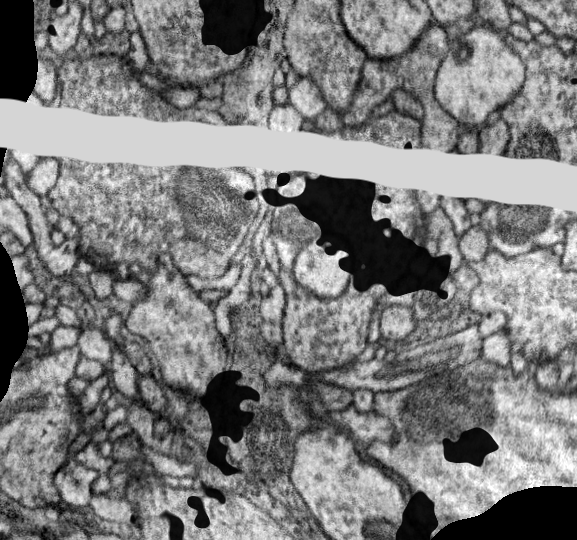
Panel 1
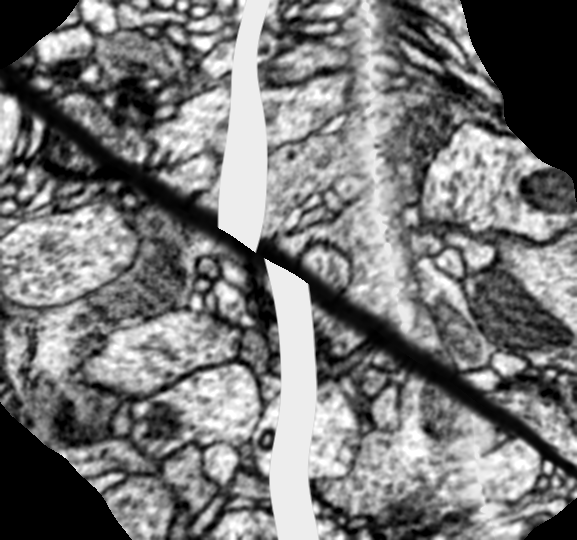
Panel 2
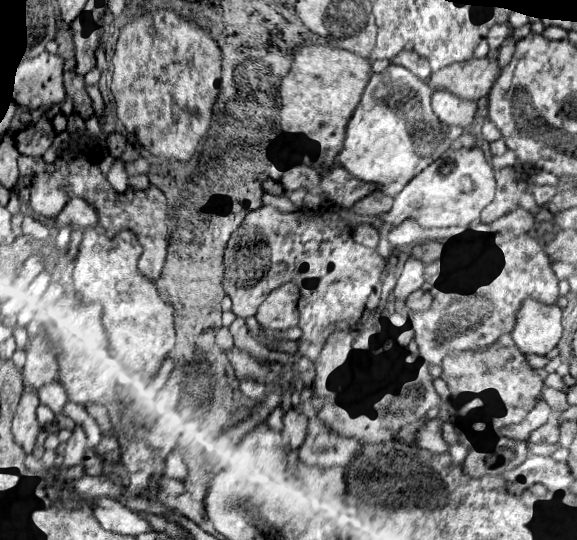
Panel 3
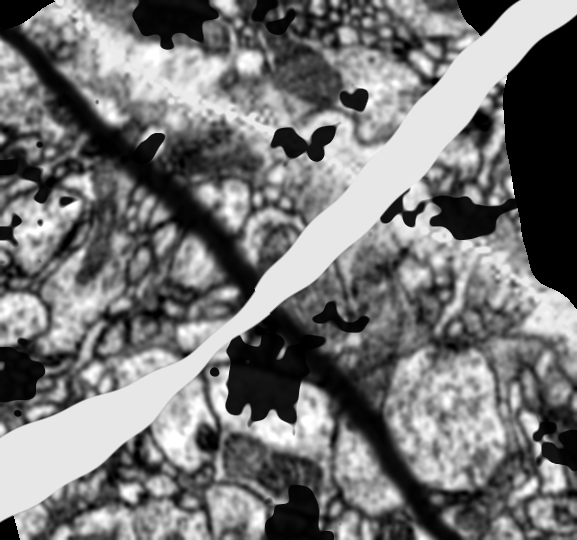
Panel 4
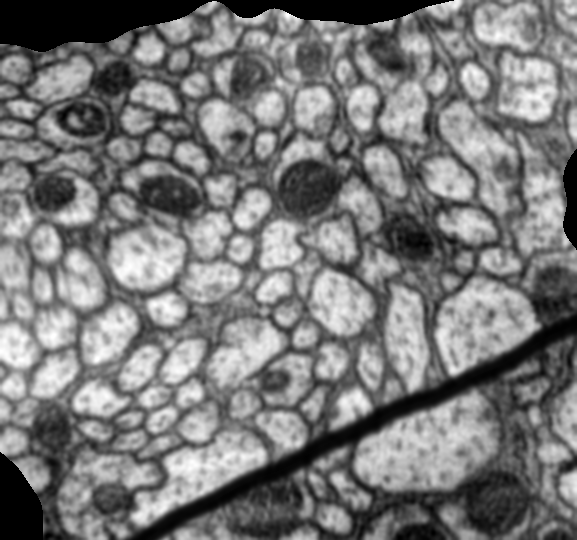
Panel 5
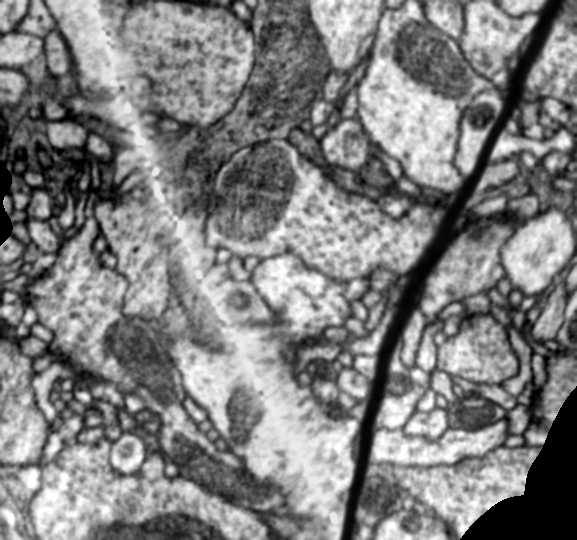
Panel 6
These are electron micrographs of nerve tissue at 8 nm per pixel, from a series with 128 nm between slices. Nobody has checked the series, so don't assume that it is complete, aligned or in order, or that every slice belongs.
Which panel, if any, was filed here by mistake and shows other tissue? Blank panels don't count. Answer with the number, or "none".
5

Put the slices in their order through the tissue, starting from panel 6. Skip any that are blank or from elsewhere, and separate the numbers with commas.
6, 4, 3, 2, 1

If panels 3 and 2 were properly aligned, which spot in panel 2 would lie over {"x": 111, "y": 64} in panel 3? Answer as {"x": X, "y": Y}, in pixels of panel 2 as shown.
{"x": 17, "y": 225}

